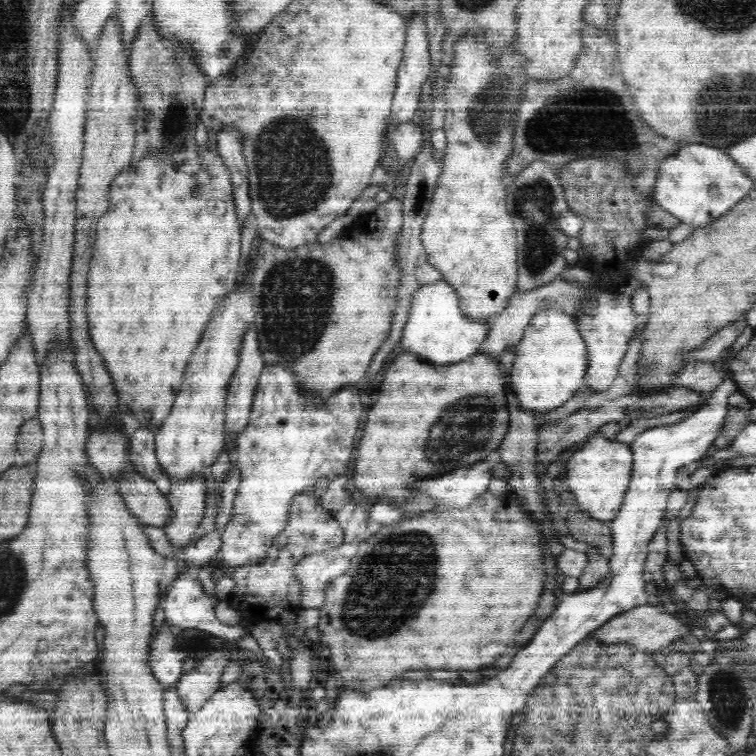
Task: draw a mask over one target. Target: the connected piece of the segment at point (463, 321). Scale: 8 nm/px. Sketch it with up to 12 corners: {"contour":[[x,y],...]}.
{"contour":[[442,279],[412,294],[399,351],[434,365],[474,356],[491,321],[464,316]]}

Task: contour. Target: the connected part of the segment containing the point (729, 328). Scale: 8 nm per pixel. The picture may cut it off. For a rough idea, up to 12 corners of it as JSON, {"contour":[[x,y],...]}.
{"contour":[[745,315],[714,333],[687,362],[711,362],[748,325]]}

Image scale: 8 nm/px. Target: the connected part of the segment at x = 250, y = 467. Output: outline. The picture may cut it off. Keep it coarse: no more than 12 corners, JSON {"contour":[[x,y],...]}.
{"contour":[[265,366],[236,438],[222,564],[266,558],[290,502],[349,476],[359,386],[308,401]]}

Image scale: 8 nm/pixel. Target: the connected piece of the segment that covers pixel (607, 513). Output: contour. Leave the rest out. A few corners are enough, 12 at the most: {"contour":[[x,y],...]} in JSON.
{"contour":[[589,437],[568,486],[594,520],[612,521],[633,467],[629,444]]}

